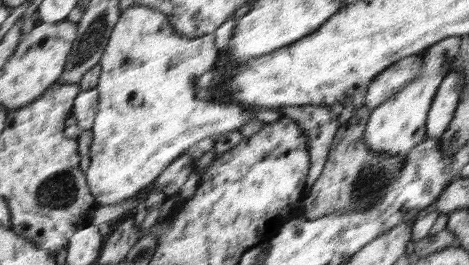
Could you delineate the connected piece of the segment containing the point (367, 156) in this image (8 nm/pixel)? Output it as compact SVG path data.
M363 108L354 112L352 118L338 128L325 167L304 198L305 212L299 220L315 221L331 214L349 213L350 210L359 213L371 208L382 199L388 183L400 173L403 158L377 154L365 146L364 133L370 117L371 111Z

